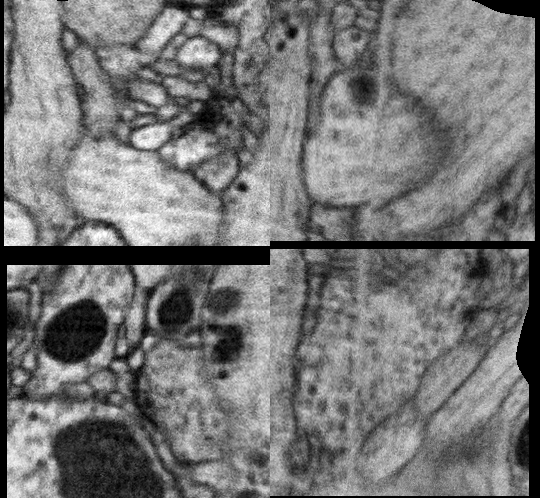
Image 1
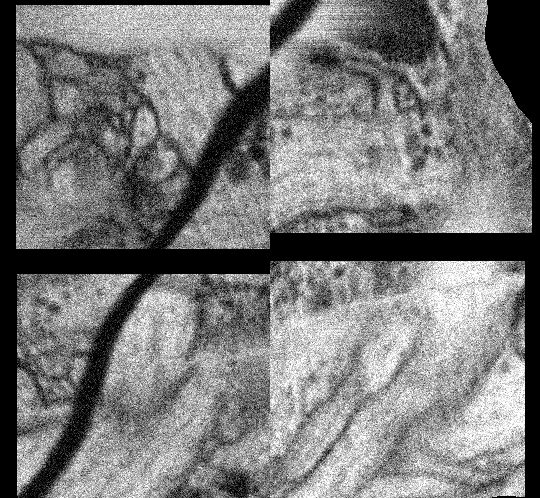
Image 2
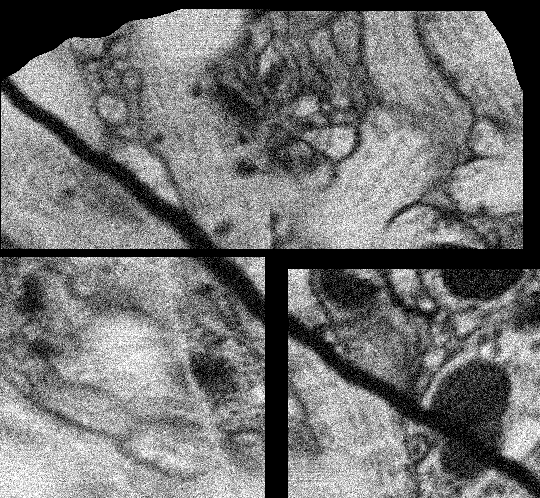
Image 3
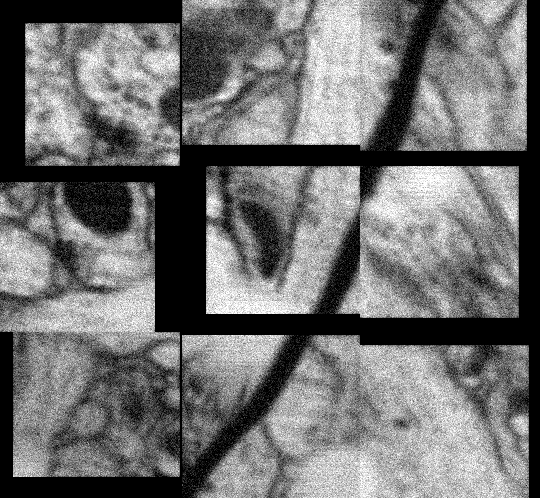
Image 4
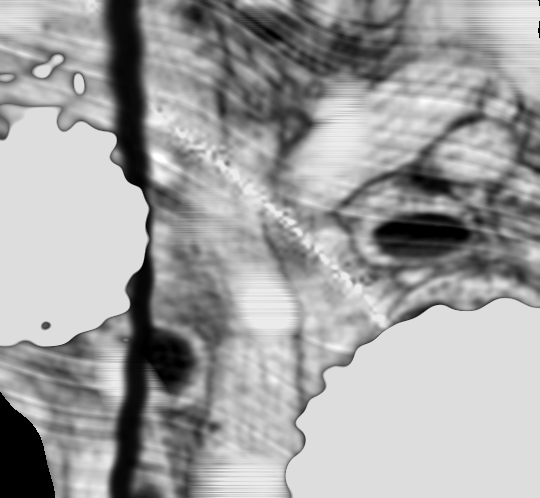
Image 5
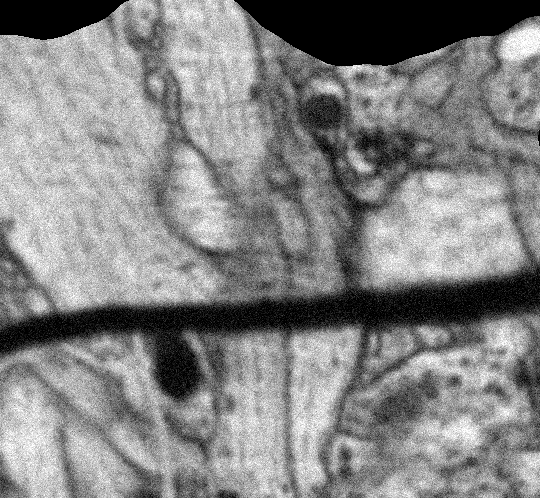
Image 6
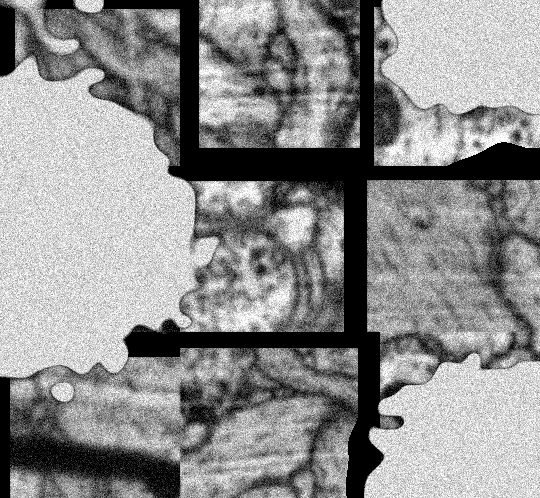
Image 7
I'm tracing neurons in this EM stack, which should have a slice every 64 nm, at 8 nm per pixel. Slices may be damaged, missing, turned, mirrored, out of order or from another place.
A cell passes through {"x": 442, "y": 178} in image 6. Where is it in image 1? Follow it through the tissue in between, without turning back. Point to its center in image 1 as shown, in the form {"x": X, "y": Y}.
{"x": 160, "y": 212}

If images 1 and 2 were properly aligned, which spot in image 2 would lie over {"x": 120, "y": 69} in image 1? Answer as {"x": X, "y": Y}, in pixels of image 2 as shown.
{"x": 75, "y": 100}

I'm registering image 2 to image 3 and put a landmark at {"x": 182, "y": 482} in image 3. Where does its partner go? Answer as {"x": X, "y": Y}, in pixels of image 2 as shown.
{"x": 433, "y": 331}

